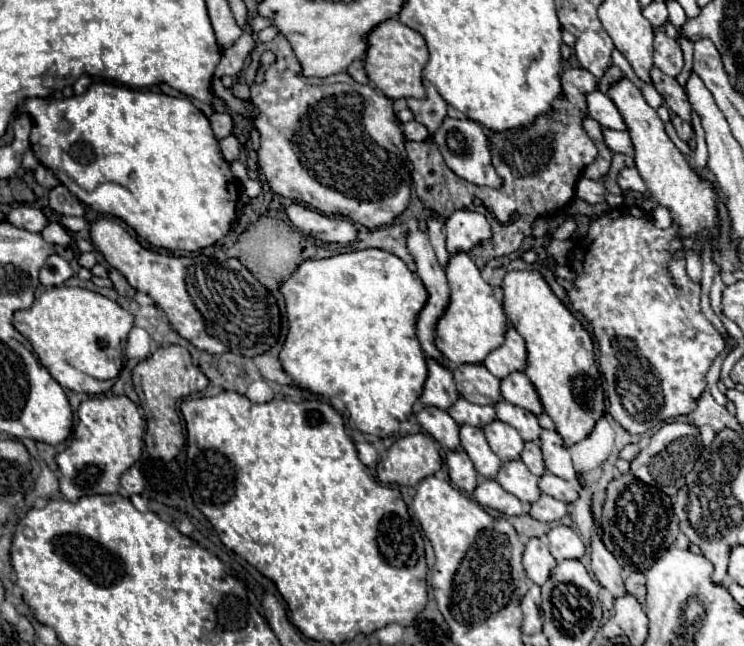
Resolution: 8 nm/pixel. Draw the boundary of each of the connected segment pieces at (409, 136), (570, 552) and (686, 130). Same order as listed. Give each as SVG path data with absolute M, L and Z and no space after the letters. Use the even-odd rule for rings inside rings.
M416 120L402 124L402 128L404 128L404 134L406 134L406 140L424 142L424 140L428 140L428 138L430 138L430 134L428 134L426 126L422 126L422 124L420 124L420 122L416 122Z
M554 526L548 536L546 542L550 546L550 552L554 554L554 558L558 562L568 560L568 558L582 558L584 556L584 542L578 536L578 532L574 532L568 526Z
M670 112L670 116L672 116L672 124L674 124L674 128L676 128L680 140L690 142L690 140L694 138L694 130L692 130L692 126L690 126L688 122L684 122L682 118L678 118L674 112Z

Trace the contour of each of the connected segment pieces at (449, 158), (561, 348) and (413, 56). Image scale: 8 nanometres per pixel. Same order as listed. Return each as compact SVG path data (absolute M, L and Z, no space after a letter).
M444 118L444 124L436 130L434 142L438 144L448 168L458 174L460 178L468 180L470 184L478 186L490 186L490 188L500 188L502 178L496 174L492 162L490 162L490 148L488 148L488 138L484 134L484 128L476 122L466 120L456 120L456 118Z
M512 270L502 280L504 310L508 320L526 340L530 366L526 376L540 394L544 412L554 420L566 446L584 440L604 414L600 372L594 362L594 344L582 322L552 292L538 270Z
M390 18L374 28L368 36L368 52L364 56L364 68L368 78L380 88L388 98L426 98L422 86L422 68L428 62L426 40L412 28L404 26L398 18Z

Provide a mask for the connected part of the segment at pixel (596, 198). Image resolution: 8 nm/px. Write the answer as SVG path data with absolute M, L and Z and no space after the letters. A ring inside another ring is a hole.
M580 178L578 186L576 186L576 196L588 204L598 204L598 202L606 200L606 188L600 180Z

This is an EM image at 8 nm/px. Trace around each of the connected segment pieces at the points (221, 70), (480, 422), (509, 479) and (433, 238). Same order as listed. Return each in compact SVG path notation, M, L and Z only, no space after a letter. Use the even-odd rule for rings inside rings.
M244 32L244 34L240 36L240 40L238 40L234 46L230 46L230 50L224 50L224 52L222 52L222 60L220 60L220 64L216 66L214 76L216 76L216 78L222 78L222 76L232 76L232 78L236 78L236 76L240 74L242 66L244 66L244 58L252 52L254 44L256 44L256 40L254 40L252 32Z
M460 398L450 410L448 414L458 422L458 424L470 424L476 428L484 428L486 424L496 420L496 410L494 406L478 406L472 404L464 398Z
M522 460L518 462L506 462L502 466L502 470L498 472L498 478L500 486L504 490L508 490L510 494L514 494L518 500L526 502L526 504L534 504L542 492L538 488L538 476L534 476L526 464Z
M440 218L428 220L428 238L430 238L430 244L434 246L438 262L442 264L442 268L446 268L450 254L446 250L446 226L444 226L444 220L440 220Z

